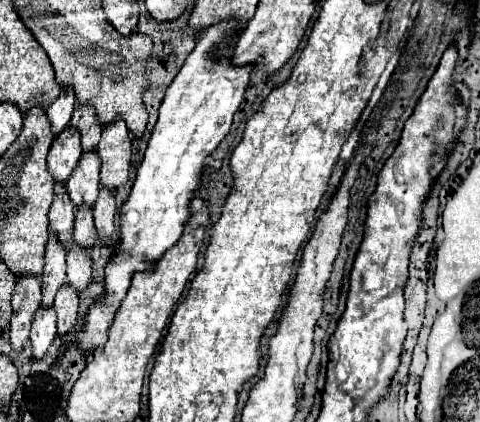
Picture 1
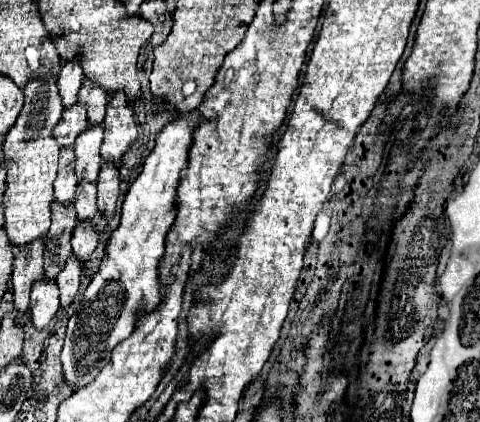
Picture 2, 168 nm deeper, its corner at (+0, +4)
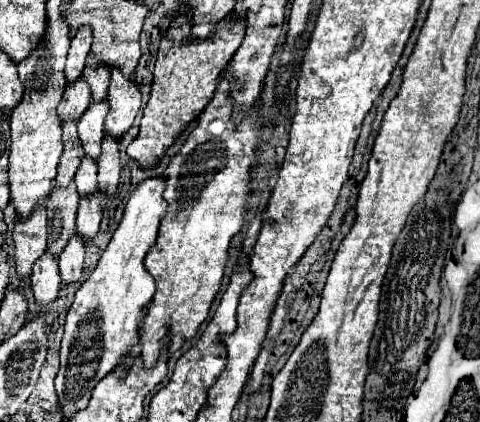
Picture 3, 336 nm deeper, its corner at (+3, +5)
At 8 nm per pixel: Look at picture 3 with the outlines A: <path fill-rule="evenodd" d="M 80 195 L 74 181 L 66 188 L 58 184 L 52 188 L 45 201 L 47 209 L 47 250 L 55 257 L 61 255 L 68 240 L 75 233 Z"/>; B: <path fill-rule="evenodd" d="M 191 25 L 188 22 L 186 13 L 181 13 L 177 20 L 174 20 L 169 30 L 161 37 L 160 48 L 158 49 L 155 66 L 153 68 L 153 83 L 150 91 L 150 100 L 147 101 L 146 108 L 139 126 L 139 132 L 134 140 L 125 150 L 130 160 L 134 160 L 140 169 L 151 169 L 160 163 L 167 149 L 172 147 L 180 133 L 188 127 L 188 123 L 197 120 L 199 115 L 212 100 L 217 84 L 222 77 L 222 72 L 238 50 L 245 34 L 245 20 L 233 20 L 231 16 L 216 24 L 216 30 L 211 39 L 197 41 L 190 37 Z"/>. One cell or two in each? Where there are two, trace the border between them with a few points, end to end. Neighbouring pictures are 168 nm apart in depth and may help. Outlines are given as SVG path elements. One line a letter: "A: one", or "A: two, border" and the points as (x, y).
A: one
B: one

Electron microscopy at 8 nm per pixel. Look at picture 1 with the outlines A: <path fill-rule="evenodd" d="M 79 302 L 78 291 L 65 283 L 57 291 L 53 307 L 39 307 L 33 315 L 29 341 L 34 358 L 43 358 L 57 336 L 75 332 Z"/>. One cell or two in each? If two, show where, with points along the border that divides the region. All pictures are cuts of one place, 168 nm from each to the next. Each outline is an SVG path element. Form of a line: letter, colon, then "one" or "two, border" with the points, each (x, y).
A: two, border (52, 307), (57, 316), (55, 324), (58, 335)

